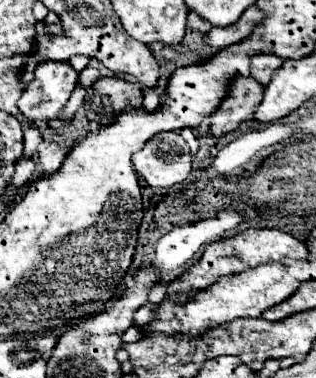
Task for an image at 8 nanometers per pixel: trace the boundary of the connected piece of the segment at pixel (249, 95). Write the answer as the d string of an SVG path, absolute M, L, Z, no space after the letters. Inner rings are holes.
M238 76L230 86L228 98L222 100L218 110L208 118L212 136L220 138L228 132L238 130L240 122L250 120L256 106L262 102L262 94L264 88L254 78Z

